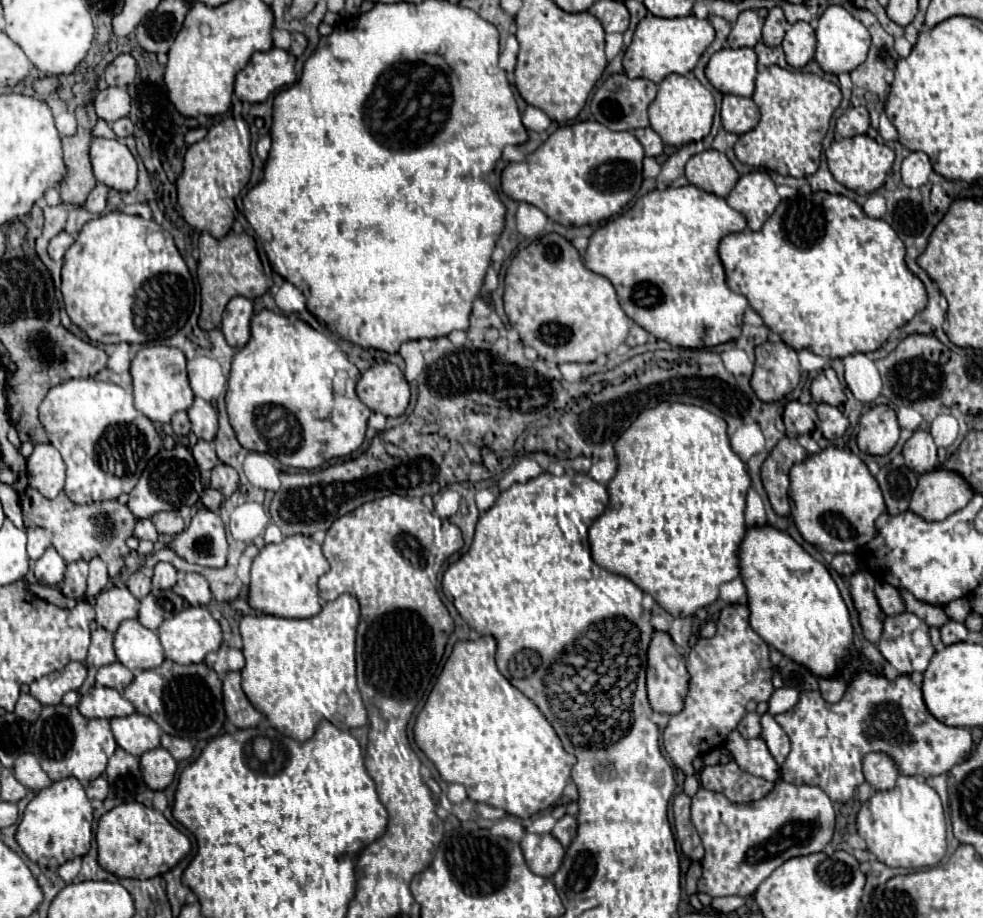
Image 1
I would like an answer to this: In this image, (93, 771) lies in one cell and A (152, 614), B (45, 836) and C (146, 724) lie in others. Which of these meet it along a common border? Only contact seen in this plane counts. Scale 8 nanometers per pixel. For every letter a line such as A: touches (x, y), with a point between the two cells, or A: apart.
A: apart
B: touches (71, 776)
C: touches (112, 733)

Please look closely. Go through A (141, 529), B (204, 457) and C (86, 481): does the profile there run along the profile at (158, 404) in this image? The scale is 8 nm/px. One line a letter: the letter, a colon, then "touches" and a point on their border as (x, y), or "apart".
A: apart
B: apart
C: touches (144, 414)

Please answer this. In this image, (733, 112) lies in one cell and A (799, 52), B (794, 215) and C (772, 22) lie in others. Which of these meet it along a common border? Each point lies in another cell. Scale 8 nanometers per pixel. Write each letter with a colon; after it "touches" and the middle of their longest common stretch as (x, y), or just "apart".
A: apart
B: apart
C: apart

